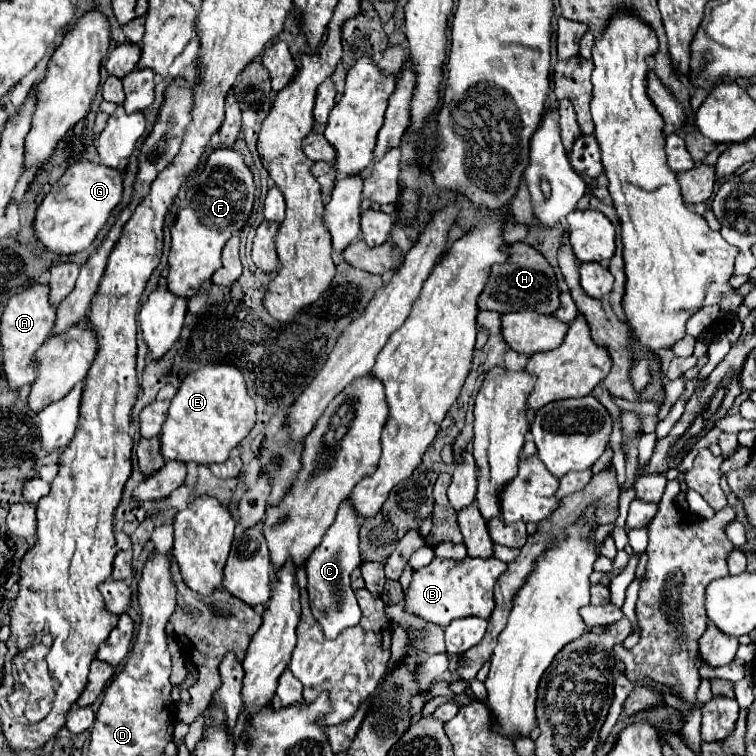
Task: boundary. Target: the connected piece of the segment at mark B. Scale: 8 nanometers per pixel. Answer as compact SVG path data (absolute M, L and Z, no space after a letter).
M434 558L428 566L414 570L412 582L404 592L404 610L442 628L456 618L488 618L494 608L494 584L504 570L506 564L496 558L466 558L462 562Z

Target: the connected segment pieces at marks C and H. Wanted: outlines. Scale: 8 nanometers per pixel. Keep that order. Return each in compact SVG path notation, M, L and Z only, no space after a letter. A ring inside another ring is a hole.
M346 500L340 506L334 524L326 530L322 542L306 560L310 610L316 622L320 624L324 638L336 638L344 628L356 626L360 622L360 606L356 602L354 590L350 588L350 574L354 568L362 564L358 550L358 528L360 528L360 520L350 500Z
M516 242L504 248L508 254L508 260L500 266L492 266L488 282L478 298L480 310L496 310L500 314L516 312L516 310L534 310L540 314L554 314L560 300L560 290L556 286L554 272L548 264L548 260L536 252L532 246L524 242Z

